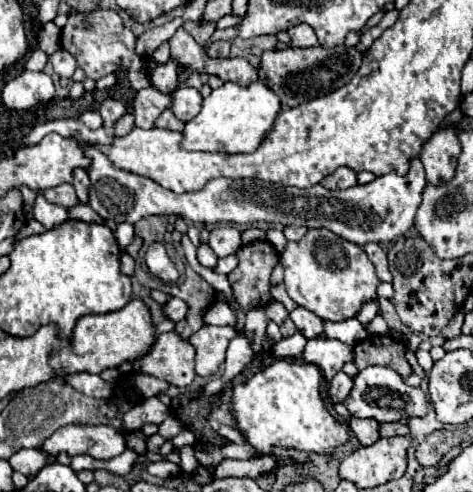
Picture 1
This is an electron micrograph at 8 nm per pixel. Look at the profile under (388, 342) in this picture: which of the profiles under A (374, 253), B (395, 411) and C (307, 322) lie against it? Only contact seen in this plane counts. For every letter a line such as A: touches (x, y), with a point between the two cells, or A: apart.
A: apart
B: touches (385, 366)
C: apart

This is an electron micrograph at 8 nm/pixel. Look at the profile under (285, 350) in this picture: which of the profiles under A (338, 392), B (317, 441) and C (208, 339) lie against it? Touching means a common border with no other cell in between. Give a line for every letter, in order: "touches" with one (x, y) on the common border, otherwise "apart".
A: apart
B: touches (288, 357)
C: apart

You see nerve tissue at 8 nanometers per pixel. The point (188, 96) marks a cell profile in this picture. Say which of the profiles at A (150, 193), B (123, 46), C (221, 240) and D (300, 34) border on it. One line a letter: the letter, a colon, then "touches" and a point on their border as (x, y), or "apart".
A: apart
B: apart
C: apart
D: apart

